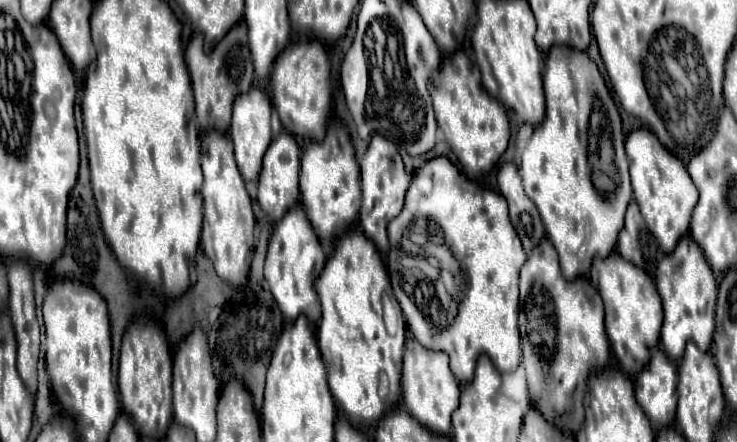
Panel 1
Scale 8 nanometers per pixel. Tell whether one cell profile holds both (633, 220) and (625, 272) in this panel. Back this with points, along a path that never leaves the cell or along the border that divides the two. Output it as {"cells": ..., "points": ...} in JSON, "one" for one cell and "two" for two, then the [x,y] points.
{"cells":"two","points":[[615,249],[620,253],[620,256],[622,258],[627,259],[628,262],[635,263],[636,266],[642,267],[648,274],[653,275]]}

